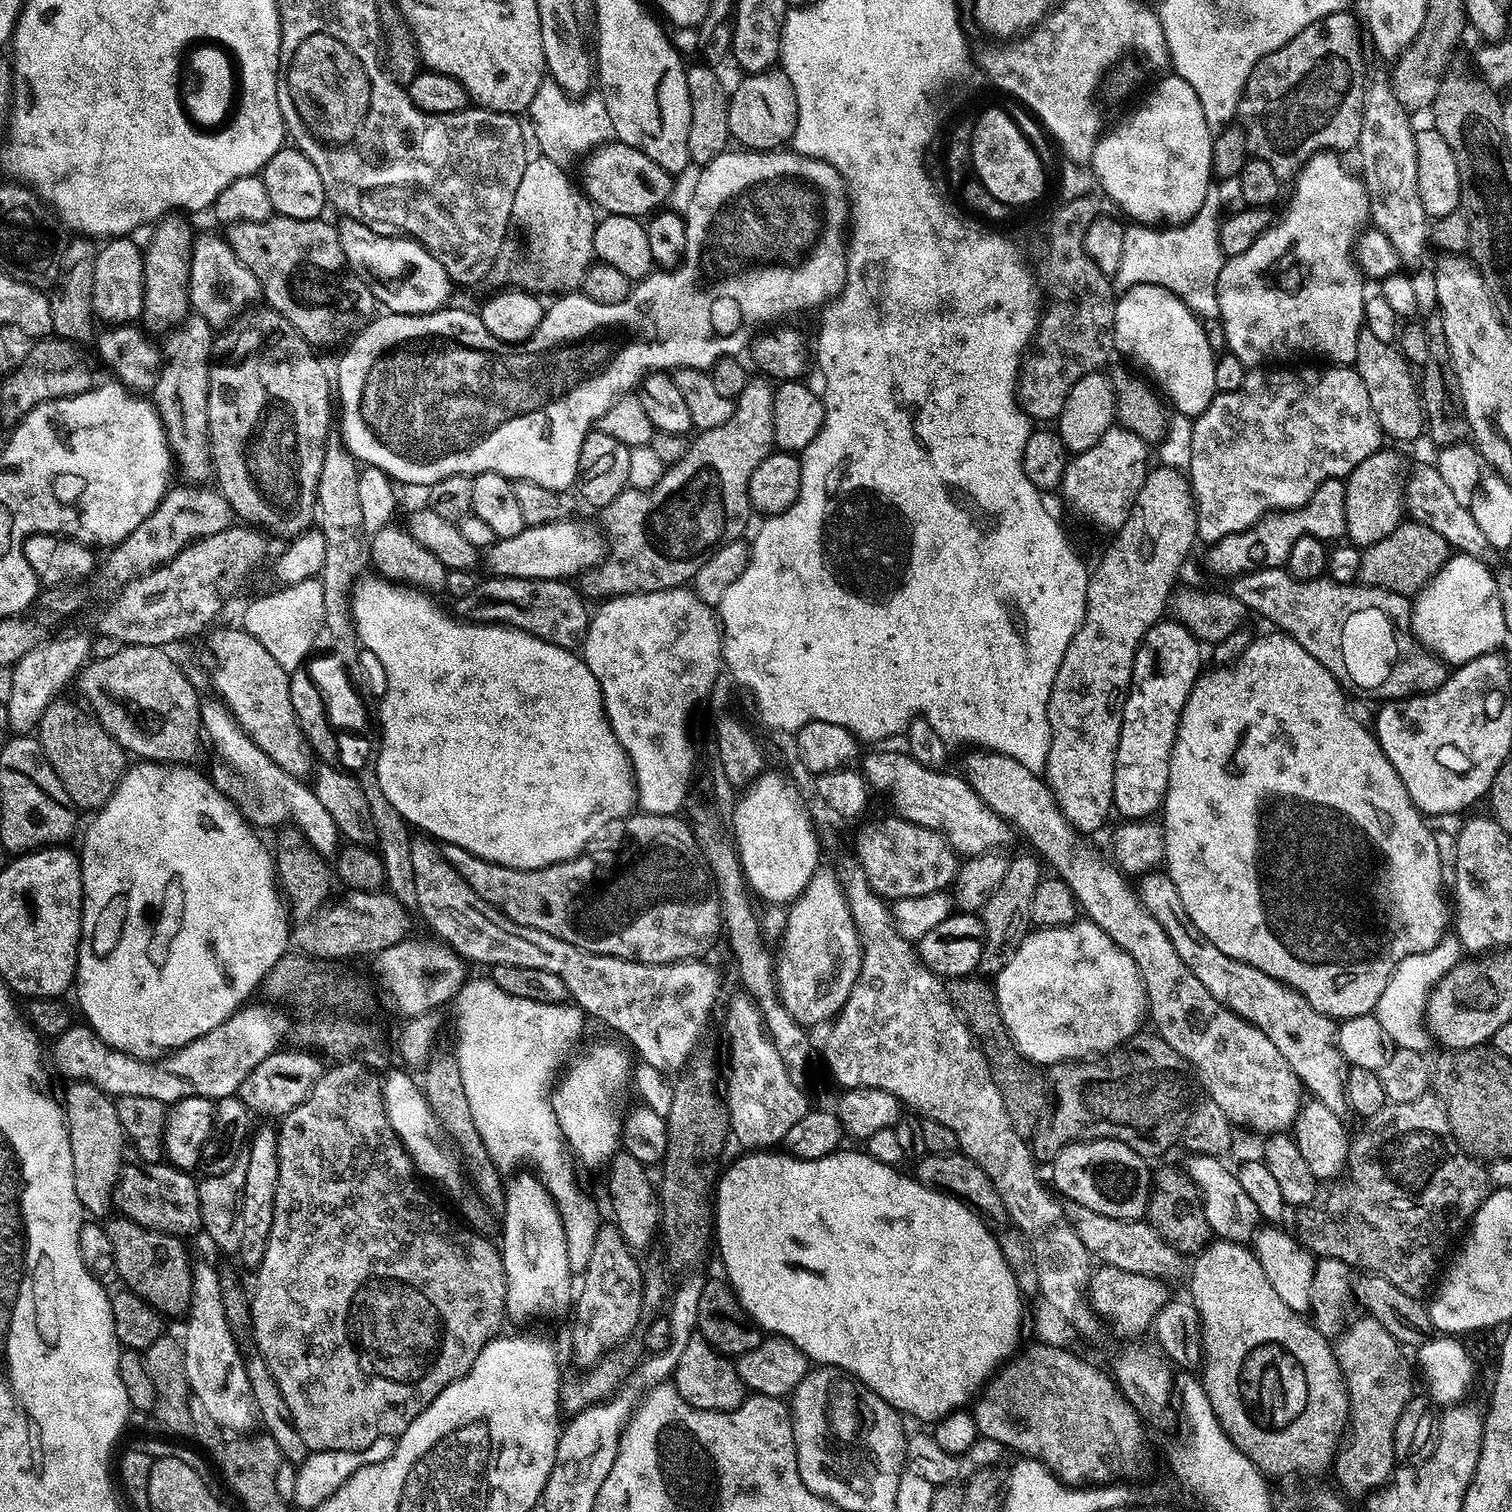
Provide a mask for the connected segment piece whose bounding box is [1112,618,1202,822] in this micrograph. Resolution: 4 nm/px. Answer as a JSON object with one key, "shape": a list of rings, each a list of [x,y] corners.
{"shape":[[[1172,618],[1161,619],[1140,639],[1134,658],[1132,685],[1128,687],[1122,714],[1112,795],[1115,811],[1121,812],[1129,821],[1143,821],[1151,817],[1148,816],[1151,812],[1161,811],[1180,715],[1186,706],[1186,698],[1190,698],[1190,690],[1202,675],[1200,648],[1201,641]]]}

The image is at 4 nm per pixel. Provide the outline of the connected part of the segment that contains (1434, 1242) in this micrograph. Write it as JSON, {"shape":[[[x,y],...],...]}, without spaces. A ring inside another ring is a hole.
{"shape":[[[1425,1094],[1425,1096],[1418,1098],[1413,1104],[1385,1103],[1384,1108],[1378,1110],[1378,1114],[1367,1117],[1367,1119],[1363,1121],[1363,1124],[1364,1129],[1362,1129],[1357,1136],[1353,1135],[1350,1140],[1348,1168],[1350,1169],[1350,1173],[1352,1172],[1352,1180],[1346,1184],[1332,1182],[1327,1186],[1317,1187],[1312,1201],[1303,1205],[1303,1207],[1297,1211],[1300,1213],[1296,1216],[1294,1235],[1309,1252],[1315,1254],[1317,1257],[1340,1259],[1353,1270],[1364,1268],[1360,1270],[1374,1276],[1386,1278],[1386,1282],[1394,1282],[1394,1286],[1398,1286],[1398,1290],[1402,1290],[1402,1294],[1410,1294],[1417,1298],[1423,1297],[1425,1295],[1423,1292],[1426,1291],[1428,1287],[1431,1289],[1434,1281],[1441,1275],[1442,1265],[1449,1255],[1448,1247],[1451,1246],[1452,1239],[1454,1239],[1456,1235],[1459,1237],[1461,1233],[1467,1229],[1472,1215],[1479,1210],[1482,1206],[1482,1202],[1488,1196],[1490,1191],[1488,1169],[1481,1161],[1469,1156],[1467,1152],[1463,1152],[1462,1149],[1456,1145],[1456,1139],[1452,1137],[1452,1131],[1448,1125],[1448,1115],[1444,1109],[1444,1104],[1440,1101],[1439,1096],[1435,1094]]]}

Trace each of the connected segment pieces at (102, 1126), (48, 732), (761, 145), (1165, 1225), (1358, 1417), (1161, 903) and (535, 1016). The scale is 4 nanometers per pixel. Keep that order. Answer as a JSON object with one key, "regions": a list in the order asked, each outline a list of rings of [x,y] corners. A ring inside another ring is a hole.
{"regions":[[[[72,1082],[69,1085],[62,1095],[62,1107],[64,1123],[68,1126],[70,1154],[74,1158],[74,1190],[78,1190],[78,1202],[89,1217],[108,1218],[114,1212],[116,1187],[126,1160],[126,1141],[122,1122],[118,1122],[116,1101],[93,1084]]],[[[54,699],[50,702],[50,706],[46,706],[38,725],[38,739],[50,766],[54,766],[54,774],[58,774],[62,786],[66,786],[66,794],[70,794],[70,802],[80,810],[84,808],[99,810],[114,794],[125,774],[126,753],[118,746],[118,742],[114,742],[111,734],[97,722],[95,716],[89,714],[83,707],[80,709],[74,701],[64,699]]],[[[769,70],[745,75],[743,79],[736,89],[731,89],[728,98],[731,139],[757,152],[783,149],[798,122],[798,102],[790,78],[782,70]]],[[[1164,1168],[1155,1173],[1148,1193],[1147,1223],[1165,1242],[1181,1254],[1199,1254],[1210,1243],[1210,1229],[1204,1213],[1204,1202],[1200,1199],[1200,1191],[1187,1171],[1176,1168]]],[[[1363,1319],[1334,1344],[1348,1390],[1350,1436],[1352,1432],[1352,1438],[1349,1442],[1347,1439],[1334,1462],[1334,1473],[1346,1491],[1368,1494],[1387,1484],[1397,1467],[1394,1426],[1398,1426],[1398,1414],[1402,1414],[1406,1402],[1414,1395],[1414,1368],[1404,1357],[1405,1349],[1377,1320]]],[[[1152,870],[1139,877],[1138,895],[1144,909],[1155,918],[1158,926],[1162,926],[1162,930],[1166,930],[1170,942],[1174,942],[1178,958],[1190,966],[1194,978],[1198,978],[1198,982],[1202,982],[1202,986],[1206,986],[1206,990],[1210,990],[1218,1002],[1262,1030],[1266,1038],[1278,1046],[1278,1054],[1286,1058],[1301,1085],[1307,1091],[1309,1088],[1315,1099],[1338,1114],[1347,1113],[1350,1107],[1344,1093],[1346,1061],[1337,1044],[1337,1021],[1314,1010],[1304,995],[1287,984],[1262,974],[1262,970],[1246,962],[1238,962],[1222,954],[1222,950],[1218,950],[1218,946],[1207,940],[1196,929],[1194,922],[1190,922],[1174,882],[1163,871],[1158,871]]],[[[490,978],[484,980],[465,979],[464,985],[460,988],[460,993],[456,995],[455,1001],[458,1008],[464,1008],[464,1084],[466,1085],[466,1098],[470,1104],[470,1114],[475,1117],[478,1134],[490,1154],[490,1158],[495,1160],[501,1169],[516,1168],[519,1164],[532,1163],[535,1175],[543,1184],[545,1191],[552,1196],[553,1203],[556,1204],[557,1211],[560,1212],[560,1221],[564,1227],[566,1236],[566,1254],[573,1273],[583,1273],[586,1262],[590,1262],[590,1250],[594,1250],[594,1238],[596,1231],[600,1229],[602,1217],[596,1213],[596,1204],[580,1189],[580,1184],[576,1181],[576,1168],[572,1165],[574,1161],[573,1153],[564,1139],[564,1134],[558,1124],[558,1118],[552,1109],[552,1094],[554,1085],[558,1080],[558,1073],[561,1071],[560,1063],[568,1056],[568,1051],[576,1044],[576,1039],[584,1032],[584,1020],[586,1013],[576,1005],[575,1002],[565,1002],[562,1004],[547,1004],[546,1002],[530,1002],[530,998],[514,998],[514,994],[506,994],[506,990],[498,990],[498,986]]]]}

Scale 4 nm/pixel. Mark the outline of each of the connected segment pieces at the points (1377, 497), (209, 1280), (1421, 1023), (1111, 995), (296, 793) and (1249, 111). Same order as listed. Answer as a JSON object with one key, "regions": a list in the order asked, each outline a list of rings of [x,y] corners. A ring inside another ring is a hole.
{"regions":[[[[1381,450],[1370,454],[1366,462],[1358,462],[1354,470],[1344,480],[1346,490],[1346,526],[1344,531],[1347,539],[1353,545],[1367,546],[1386,538],[1397,526],[1402,523],[1402,472],[1400,476],[1400,460],[1392,452]]],[[[213,1266],[193,1271],[192,1296],[186,1313],[186,1332],[182,1335],[189,1391],[202,1401],[207,1413],[225,1431],[244,1434],[257,1423],[256,1403],[246,1374],[239,1341],[226,1322],[219,1273]]],[[[1455,934],[1445,935],[1438,946],[1422,954],[1410,954],[1402,958],[1392,969],[1390,982],[1382,990],[1382,998],[1376,1003],[1376,1016],[1389,1041],[1393,1040],[1396,1048],[1405,1048],[1415,1052],[1427,1053],[1430,1045],[1430,1033],[1426,1027],[1428,996],[1432,988],[1456,964],[1461,963],[1462,949],[1460,940]]],[[[1077,918],[1061,928],[1029,931],[1014,958],[994,977],[996,1001],[1016,1049],[1037,1066],[1096,1058],[1120,1047],[1145,1027],[1148,995],[1138,966],[1093,920]]],[[[214,698],[205,699],[200,706],[200,722],[207,741],[209,738],[215,744],[219,754],[233,769],[232,772],[224,772],[220,777],[215,777],[214,783],[240,809],[240,813],[248,819],[249,824],[280,826],[292,821],[303,833],[304,839],[314,846],[314,850],[325,854],[337,851],[338,833],[334,819],[330,818],[330,814],[319,802],[313,789],[303,779],[286,774],[286,770],[278,767],[252,741],[252,737],[244,733],[243,728],[237,724],[235,716],[228,712],[223,703]]],[[[1348,10],[1332,13],[1307,26],[1280,49],[1263,56],[1246,82],[1240,99],[1239,127],[1246,134],[1249,153],[1257,160],[1270,162],[1270,166],[1274,166],[1274,174],[1278,174],[1281,181],[1291,181],[1309,158],[1319,152],[1344,154],[1347,148],[1357,147],[1370,77],[1364,65],[1364,44],[1360,41],[1362,24],[1351,14]]]]}

